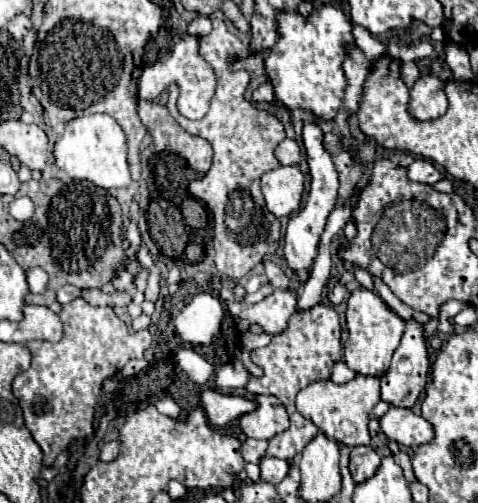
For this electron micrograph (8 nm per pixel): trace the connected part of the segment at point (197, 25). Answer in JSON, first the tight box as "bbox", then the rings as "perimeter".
{"bbox":[187,17,211,37],"perimeter":[[[197,17],[189,23],[187,27],[187,33],[189,35],[195,35],[195,37],[203,37],[207,33],[211,33],[211,19],[209,17]]]}

